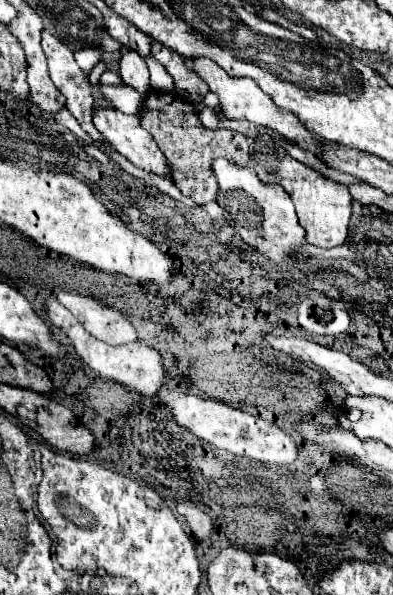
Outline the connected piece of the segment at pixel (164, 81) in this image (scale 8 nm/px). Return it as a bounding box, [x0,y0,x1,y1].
[146,59,176,93]

